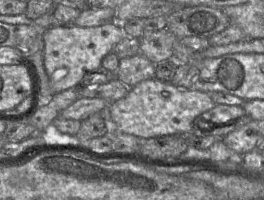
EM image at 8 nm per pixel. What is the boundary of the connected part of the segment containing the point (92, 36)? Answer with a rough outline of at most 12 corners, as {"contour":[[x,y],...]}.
{"contour":[[117,22],[43,33],[52,92],[78,88],[125,36]]}

